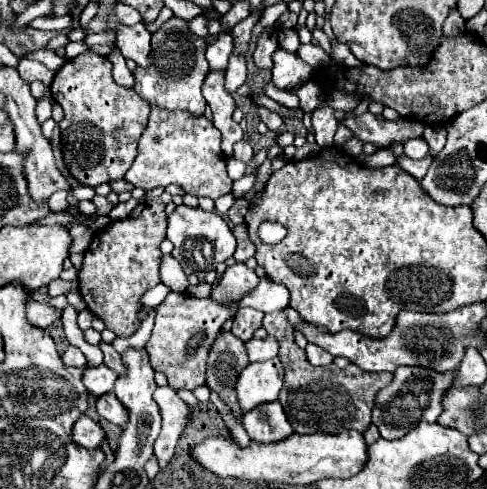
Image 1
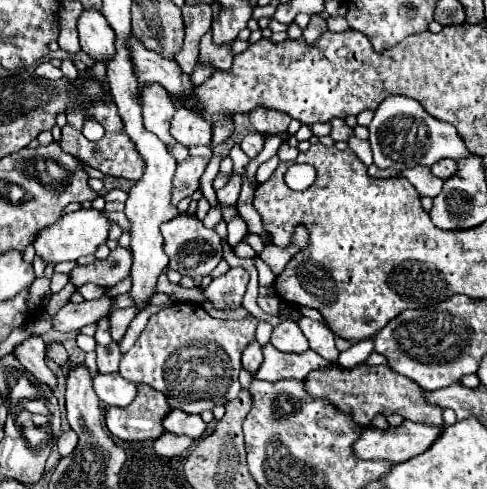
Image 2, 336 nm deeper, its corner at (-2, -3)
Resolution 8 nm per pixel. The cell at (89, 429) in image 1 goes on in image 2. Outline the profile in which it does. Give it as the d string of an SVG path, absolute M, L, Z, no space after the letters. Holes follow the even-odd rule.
M68 430L68 432L62 432L60 438L58 438L58 452L60 456L68 456L78 444L78 434L74 430Z

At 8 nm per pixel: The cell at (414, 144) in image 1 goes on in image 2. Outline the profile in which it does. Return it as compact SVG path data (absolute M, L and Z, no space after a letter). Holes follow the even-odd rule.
M414 166L406 172L402 172L404 178L408 178L408 182L418 190L420 196L438 196L442 190L442 178L436 178L428 166Z

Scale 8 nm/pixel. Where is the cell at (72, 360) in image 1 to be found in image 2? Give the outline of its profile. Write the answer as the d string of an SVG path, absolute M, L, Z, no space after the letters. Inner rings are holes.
M58 342L48 344L48 348L46 348L46 356L52 358L58 366L66 366L66 364L68 364L68 352L66 352L64 346L58 344Z

